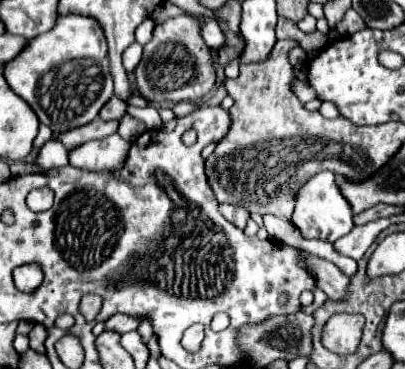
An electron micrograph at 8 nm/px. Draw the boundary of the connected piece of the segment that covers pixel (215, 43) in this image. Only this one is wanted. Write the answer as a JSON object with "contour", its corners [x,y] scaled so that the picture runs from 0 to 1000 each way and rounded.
{"contour":[[[489,46],[489,51],[499,51],[499,62],[504,62],[499,68],[499,100],[504,100],[509,122],[523,138],[543,138],[558,122],[558,100],[553,100],[543,68],[528,62],[528,57],[519,57],[519,51],[509,51],[509,46]]]}

